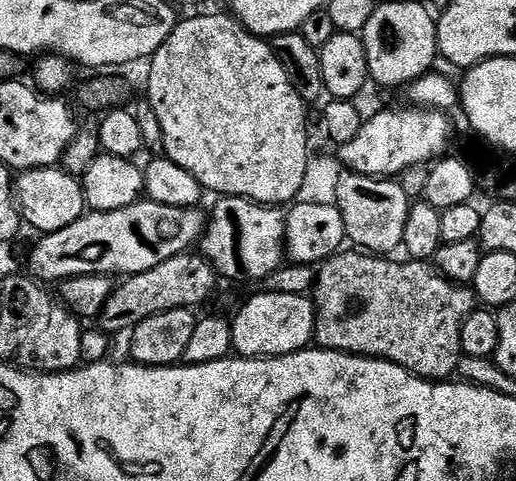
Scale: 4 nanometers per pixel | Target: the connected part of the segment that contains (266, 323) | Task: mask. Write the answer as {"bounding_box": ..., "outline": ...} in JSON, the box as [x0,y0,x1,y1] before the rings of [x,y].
{"bounding_box":[231,290,316,358],"outline":[[[261,290],[257,296],[252,296],[240,308],[237,316],[231,317],[232,333],[234,334],[234,352],[240,358],[267,358],[270,356],[285,356],[295,352],[303,352],[313,343],[316,334],[316,301],[311,295],[282,294]]]}

